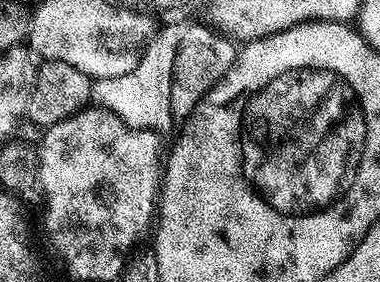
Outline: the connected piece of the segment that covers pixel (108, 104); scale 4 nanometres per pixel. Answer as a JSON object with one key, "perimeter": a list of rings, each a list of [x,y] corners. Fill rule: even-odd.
{"perimeter":[[[159,27],[146,41],[141,58],[132,70],[128,70],[128,74],[95,80],[91,83],[90,94],[93,103],[99,108],[107,108],[108,111],[115,112],[133,128],[151,128],[159,134],[167,134],[166,132],[170,131],[173,133],[176,121],[172,102],[172,66],[176,62],[176,50],[181,41],[181,27]]]}

